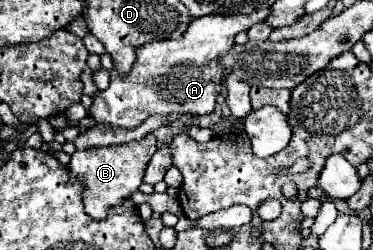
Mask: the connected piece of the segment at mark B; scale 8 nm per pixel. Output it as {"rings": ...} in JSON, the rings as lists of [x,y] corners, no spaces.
{"rings":[[[148,134],[140,142],[128,142],[120,146],[90,148],[86,152],[74,152],[70,160],[70,174],[84,184],[84,212],[92,220],[104,220],[112,206],[120,206],[142,184],[144,170],[156,150],[154,134]]]}

